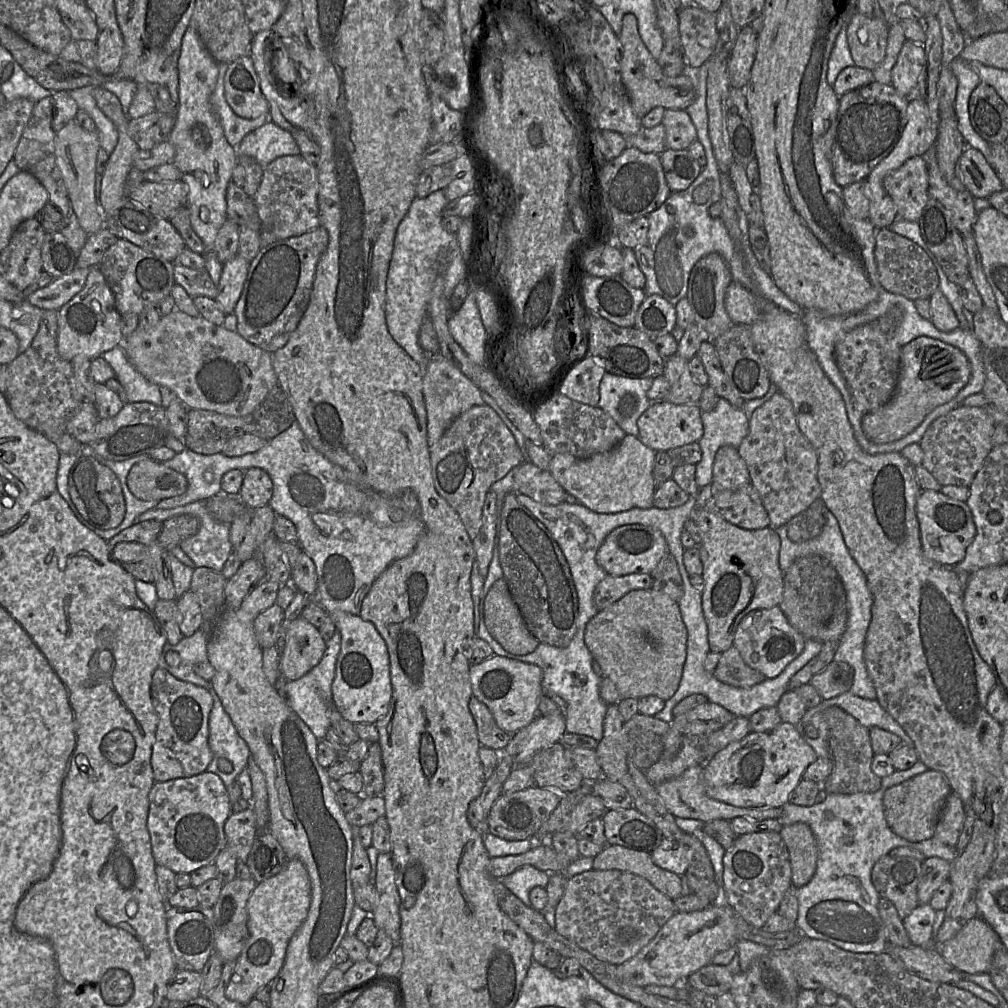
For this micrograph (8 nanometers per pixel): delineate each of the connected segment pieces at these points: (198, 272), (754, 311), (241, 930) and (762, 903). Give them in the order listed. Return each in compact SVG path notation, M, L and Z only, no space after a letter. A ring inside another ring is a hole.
M175 264L173 273L175 284L182 286L191 297L205 296L215 299L217 296L218 288L205 268L192 269Z
M732 280L725 293L725 308L733 324L750 326L758 320L763 300L767 299Z
M234 878L223 885L218 900L213 906L214 912L214 952L218 953L223 964L236 961L245 944L248 935L247 929L247 901L258 883L252 879Z
M761 831L738 836L734 845L723 857L722 901L728 904L745 921L761 928L769 917L777 912L785 892L792 885L790 857L779 832Z

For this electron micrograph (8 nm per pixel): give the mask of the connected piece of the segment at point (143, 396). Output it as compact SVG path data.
M118 345L103 353L101 358L108 362L114 370L115 379L124 387L128 402L149 402L157 406L162 406L160 386L150 382L136 370L128 360L123 345Z

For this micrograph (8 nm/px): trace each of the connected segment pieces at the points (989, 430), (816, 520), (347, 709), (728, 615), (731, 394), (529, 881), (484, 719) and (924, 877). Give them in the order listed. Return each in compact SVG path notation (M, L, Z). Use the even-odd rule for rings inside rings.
M959 405L933 421L924 433L919 442L923 451L921 466L927 469L941 486L969 488L994 448L993 432L994 422L986 407Z
M821 499L792 518L787 524L788 537L793 542L802 542L817 537L825 524L826 506Z
M326 611L341 634L341 649L332 683L332 705L351 723L375 724L383 718L392 698L390 659L386 643L376 627L359 615Z
M695 506L690 518L702 531L699 544L703 564L704 589L701 592L702 609L708 627L711 652L723 653L733 646L734 636L741 619L753 610L779 606L783 597L784 573L779 566L781 540L771 527L747 530L726 521L720 515Z
M704 339L697 354L708 376L708 386L713 388L719 397L728 401L732 406L743 408L745 400L738 395L728 382L712 341Z
M524 865L510 875L498 878L526 906L531 906L529 893L534 887L547 886L550 873Z
M472 696L469 709L477 725L480 744L494 750L505 750L511 740L511 734L497 725L487 705Z
M930 857L923 861L918 882L919 905L930 904L934 892L949 879L950 864L939 857Z

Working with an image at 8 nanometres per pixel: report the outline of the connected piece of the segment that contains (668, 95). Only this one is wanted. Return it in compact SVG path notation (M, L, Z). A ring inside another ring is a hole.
M625 14L622 20L622 31L618 38L620 49L620 68L622 83L629 96L635 114L642 119L655 107L664 109L685 110L695 100L695 88L691 71L675 77L666 76L657 60L644 45L639 32L637 19L633 14Z

